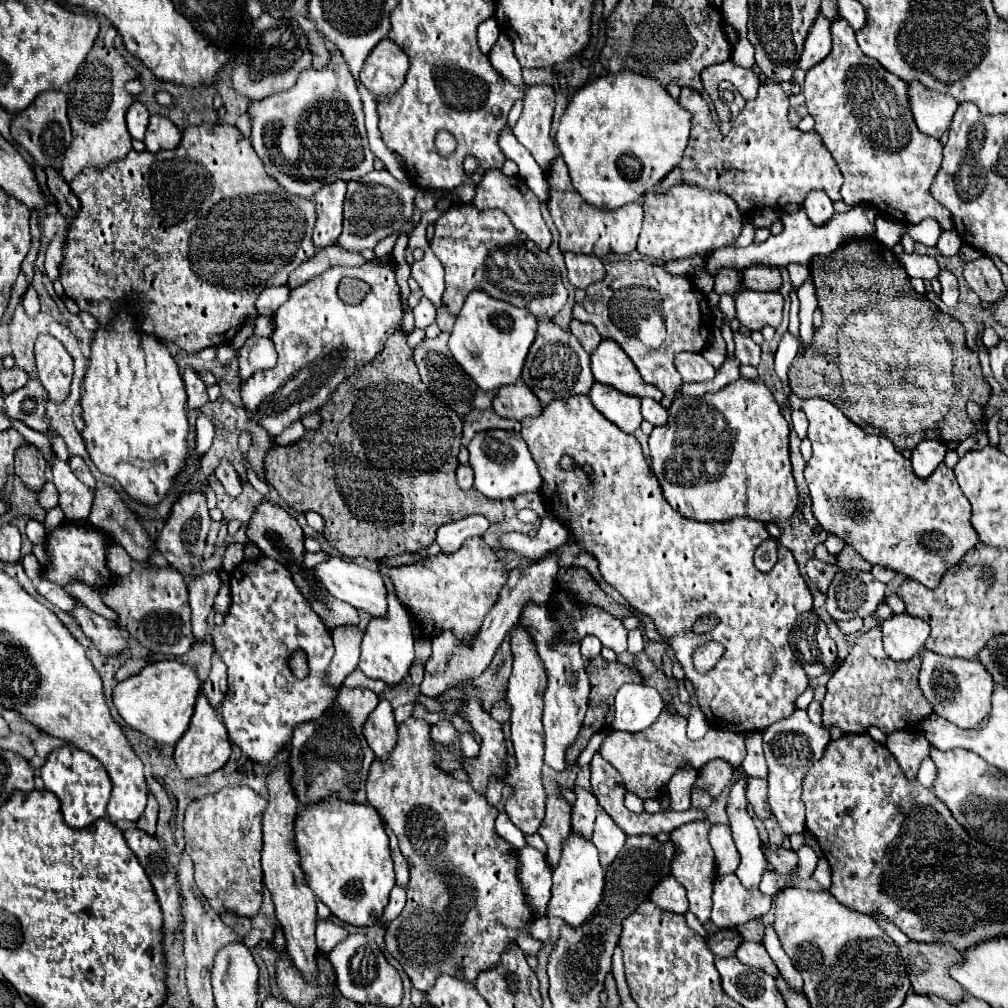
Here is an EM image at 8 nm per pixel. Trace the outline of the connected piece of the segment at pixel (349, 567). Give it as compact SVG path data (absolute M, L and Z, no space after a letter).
M331 557L329 561L315 567L315 575L319 577L319 581L325 585L325 589L333 597L353 605L355 609L369 613L371 617L385 617L385 613L387 613L387 589L385 589L385 583L377 571L369 571L367 567L355 565L351 561Z

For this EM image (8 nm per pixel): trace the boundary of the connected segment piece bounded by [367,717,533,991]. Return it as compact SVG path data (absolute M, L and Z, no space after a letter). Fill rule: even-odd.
M407 719L399 725L399 741L385 761L375 759L367 777L367 801L381 813L383 821L399 839L399 849L409 863L411 881L407 887L407 905L395 921L387 925L385 947L403 965L413 987L427 991L441 973L459 975L475 981L477 975L497 965L501 953L517 939L519 931L527 933L533 913L525 903L517 877L515 851L495 831L497 809L479 795L471 783L457 781L439 767L439 753L433 747L431 725L423 719ZM465 889L471 893L471 909L465 913Z

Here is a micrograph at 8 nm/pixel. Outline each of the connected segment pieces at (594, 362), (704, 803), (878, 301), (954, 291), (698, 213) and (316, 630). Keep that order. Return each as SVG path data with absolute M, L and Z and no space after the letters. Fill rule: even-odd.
M613 339L601 341L599 347L591 353L591 369L599 383L611 385L623 393L641 399L651 397L655 401L661 401L665 397L657 387L649 387L645 385L645 381L641 381L637 367L629 361L627 353Z
M693 791L691 795L691 807L693 809L707 809L711 805L711 797L707 793L701 793L701 791Z
M877 239L849 241L831 255L813 259L811 275L823 311L823 325L815 329L813 341L803 347L789 367L791 391L797 397L827 399L866 433L890 439L898 451L911 450L924 439L951 443L965 441L975 433L965 405L969 400L989 402L991 387L981 375L977 355L965 345L965 329L909 285L909 275L887 245Z
M939 269L939 283L941 283L941 301L947 307L957 305L957 299L959 299L957 277L951 271L947 271L947 269Z
M675 185L669 193L647 193L643 203L643 229L637 241L637 251L643 257L673 261L685 259L695 253L731 245L743 229L743 219L725 193L697 189L691 185Z
M261 555L255 559L245 559L231 573L231 607L225 615L221 627L215 627L211 633L213 653L221 657L227 665L227 685L229 693L221 705L223 723L229 731L229 739L241 747L243 755L257 763L267 763L273 759L283 745L291 741L293 729L303 721L321 717L329 705L333 705L337 691L323 683L325 671L333 657L333 639L331 633L321 625L321 619L309 609L309 603L301 597L299 589L293 585L287 569L277 565L277 561ZM295 649L303 649L309 659L309 677L295 679L287 667L287 659Z

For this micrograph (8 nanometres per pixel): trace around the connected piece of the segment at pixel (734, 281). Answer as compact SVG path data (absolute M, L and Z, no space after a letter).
M719 269L717 275L713 275L713 281L715 281L713 291L715 291L717 295L723 295L723 293L735 295L735 291L741 289L741 285L739 285L739 275L737 275L733 269Z

